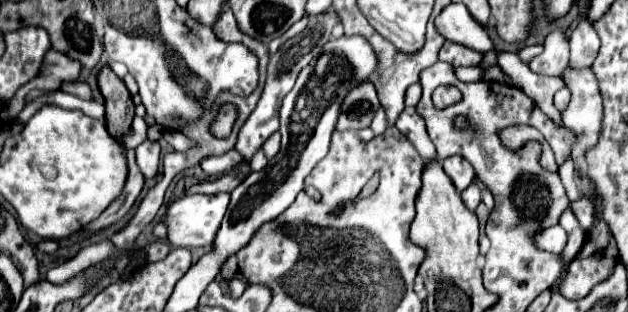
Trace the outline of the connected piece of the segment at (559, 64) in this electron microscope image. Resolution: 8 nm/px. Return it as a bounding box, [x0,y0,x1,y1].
[529,29,569,77]

